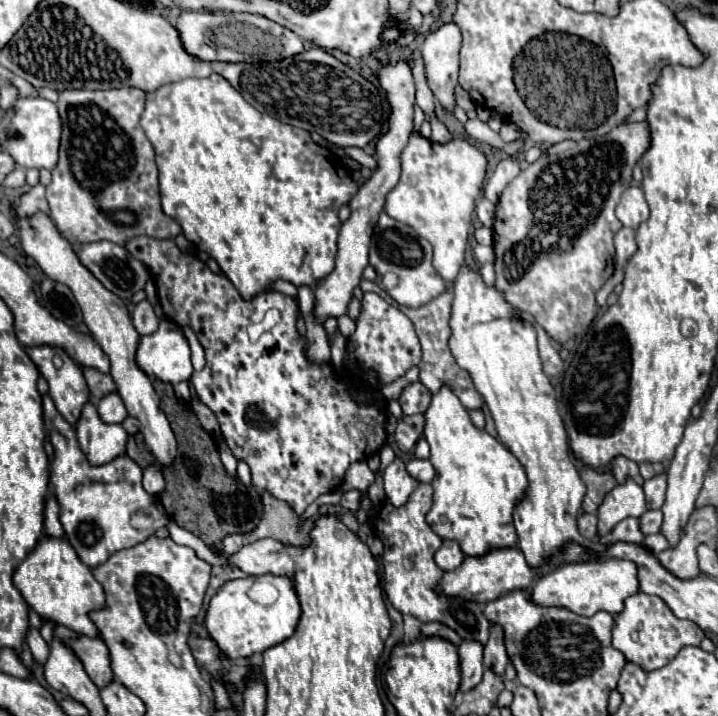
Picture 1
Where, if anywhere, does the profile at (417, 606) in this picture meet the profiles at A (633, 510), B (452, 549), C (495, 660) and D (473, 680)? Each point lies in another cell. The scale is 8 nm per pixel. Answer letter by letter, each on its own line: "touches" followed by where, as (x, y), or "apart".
A: apart
B: touches (434, 559)
C: touches (488, 633)
D: touches (474, 639)

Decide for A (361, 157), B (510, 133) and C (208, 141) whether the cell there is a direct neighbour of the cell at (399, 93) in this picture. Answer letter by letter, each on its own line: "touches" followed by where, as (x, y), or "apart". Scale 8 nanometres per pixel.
A: touches (376, 162)
B: apart
C: touches (335, 256)

